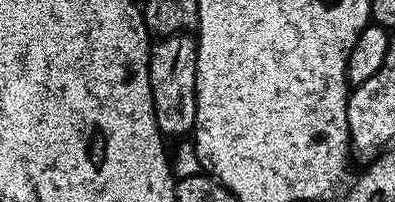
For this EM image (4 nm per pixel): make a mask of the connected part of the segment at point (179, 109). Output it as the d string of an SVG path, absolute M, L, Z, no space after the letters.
M192 33L157 38L149 47L149 79L155 120L162 135L170 139L188 135L197 111L197 39Z

